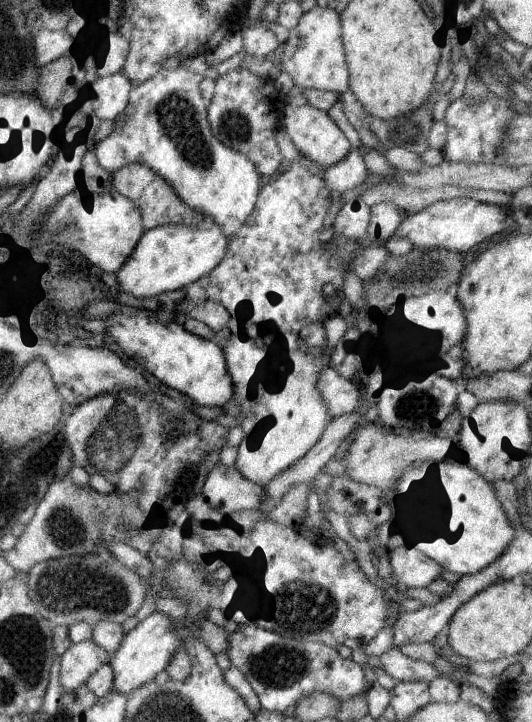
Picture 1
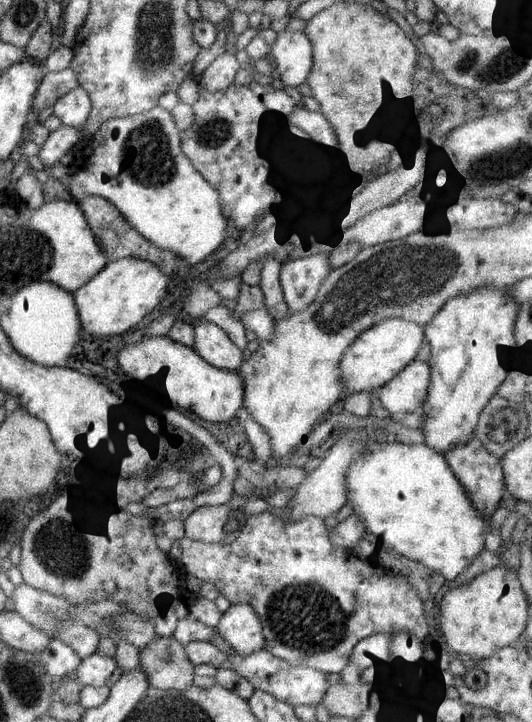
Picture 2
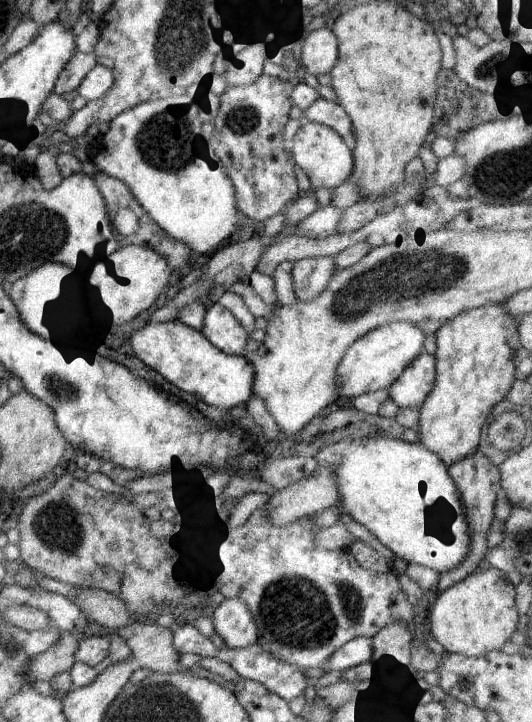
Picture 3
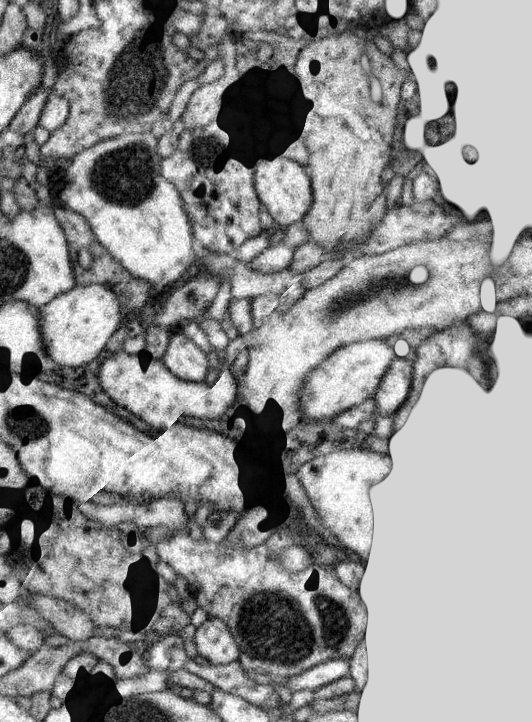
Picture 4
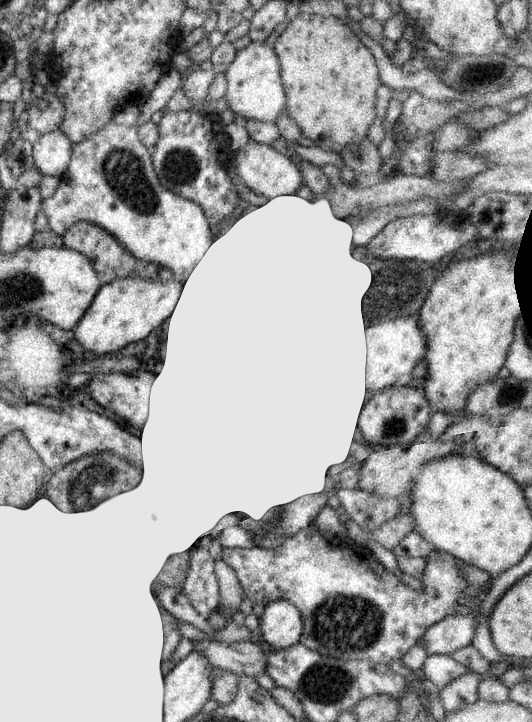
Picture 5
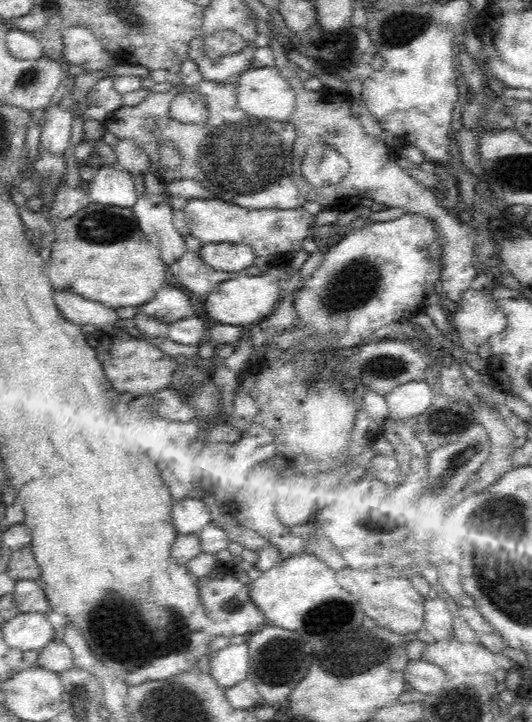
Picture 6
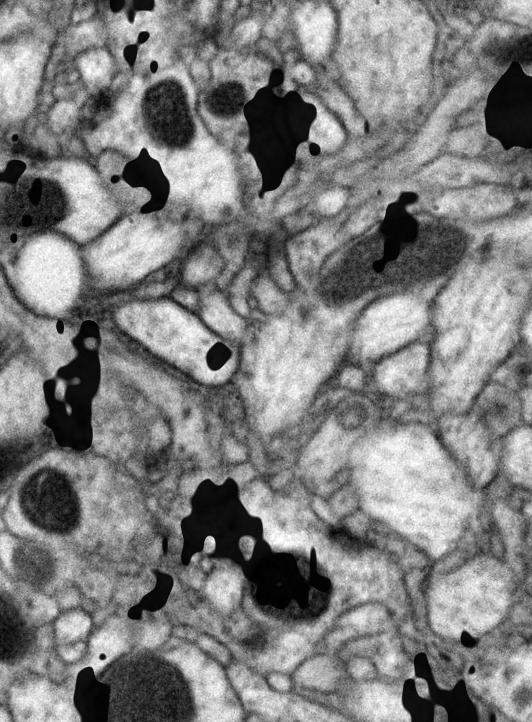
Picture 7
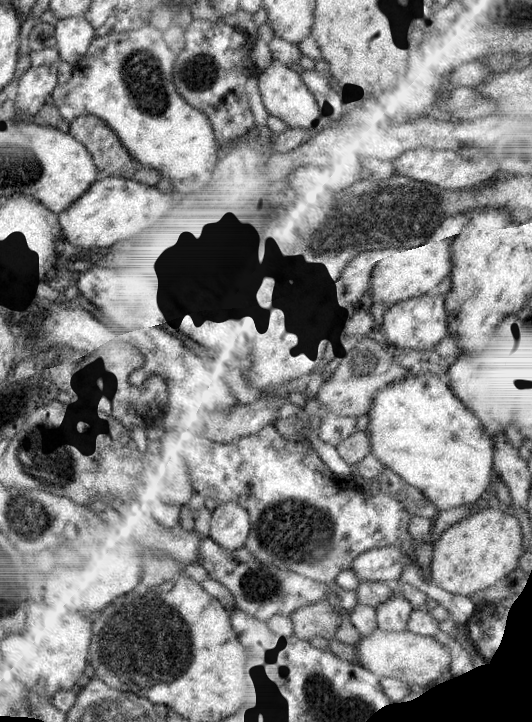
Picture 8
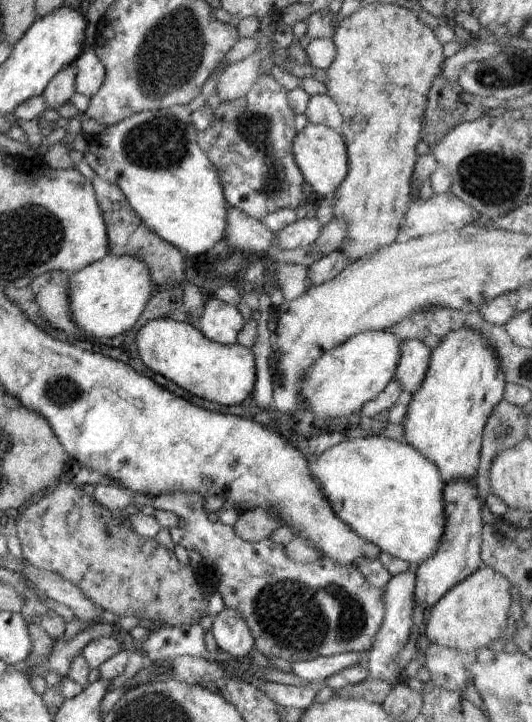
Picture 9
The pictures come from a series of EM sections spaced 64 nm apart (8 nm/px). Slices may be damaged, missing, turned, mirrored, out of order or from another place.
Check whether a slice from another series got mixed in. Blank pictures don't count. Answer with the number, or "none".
6

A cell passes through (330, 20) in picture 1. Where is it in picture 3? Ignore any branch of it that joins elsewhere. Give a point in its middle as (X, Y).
(318, 53)

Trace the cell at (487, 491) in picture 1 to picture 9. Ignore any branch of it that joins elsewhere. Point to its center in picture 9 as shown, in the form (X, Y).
(385, 490)

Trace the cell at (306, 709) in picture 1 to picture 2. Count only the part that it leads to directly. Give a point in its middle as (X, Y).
(350, 702)

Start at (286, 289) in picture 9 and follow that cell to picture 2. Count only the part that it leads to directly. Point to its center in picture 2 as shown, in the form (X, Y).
(301, 280)

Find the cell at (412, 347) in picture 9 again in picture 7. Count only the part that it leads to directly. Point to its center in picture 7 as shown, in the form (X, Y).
(404, 373)

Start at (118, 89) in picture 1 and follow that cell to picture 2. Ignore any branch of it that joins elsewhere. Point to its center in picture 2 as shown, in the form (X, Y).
(73, 110)

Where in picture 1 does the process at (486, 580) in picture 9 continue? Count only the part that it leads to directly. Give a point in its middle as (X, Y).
(501, 622)

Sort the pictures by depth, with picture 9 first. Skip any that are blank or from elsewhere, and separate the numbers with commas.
9, 4, 3, 2, 7, 8, 5, 1

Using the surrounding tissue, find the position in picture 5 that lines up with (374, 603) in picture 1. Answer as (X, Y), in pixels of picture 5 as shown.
(415, 609)

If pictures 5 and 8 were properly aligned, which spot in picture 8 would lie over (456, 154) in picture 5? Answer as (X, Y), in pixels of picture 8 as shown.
(487, 89)

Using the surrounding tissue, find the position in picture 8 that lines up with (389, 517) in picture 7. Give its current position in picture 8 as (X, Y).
(396, 466)

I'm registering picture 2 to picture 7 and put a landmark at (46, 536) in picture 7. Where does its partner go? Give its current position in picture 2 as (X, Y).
(62, 584)

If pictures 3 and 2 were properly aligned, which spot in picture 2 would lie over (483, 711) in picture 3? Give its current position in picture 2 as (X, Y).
(494, 707)

